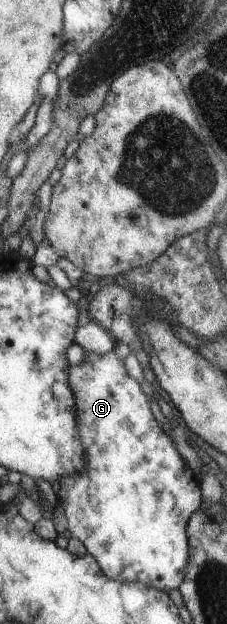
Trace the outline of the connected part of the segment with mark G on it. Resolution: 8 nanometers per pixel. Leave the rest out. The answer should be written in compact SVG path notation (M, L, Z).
M113 351L104 354L96 354L93 352L85 352L81 363L75 366L69 366L68 381L71 391L74 395L74 406L77 413L77 431L81 438L81 443L85 446L85 459L87 459L86 468L82 469L73 476L67 476L58 481L55 485L55 492L60 502L63 504L63 515L67 519L67 530L70 537L75 537L81 541L86 548L86 553L91 554L97 565L108 578L122 582L141 582L142 584L154 587L160 592L168 592L175 589L182 583L185 577L186 561L189 557L189 541L186 536L186 525L193 515L201 507L201 495L199 495L198 478L186 465L186 461L180 456L172 441L167 437L161 427L155 423L151 411L149 411L148 398L141 393L139 385L135 379L131 379L125 369L123 369L123 361L117 359L113 355Z

